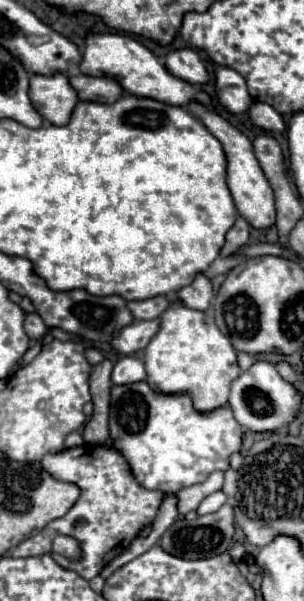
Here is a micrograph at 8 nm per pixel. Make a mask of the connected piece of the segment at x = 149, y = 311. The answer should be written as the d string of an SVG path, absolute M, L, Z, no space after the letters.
M154 296L146 300L128 302L128 310L136 320L154 320L164 312L164 308L168 308L168 304L170 304L168 296Z

